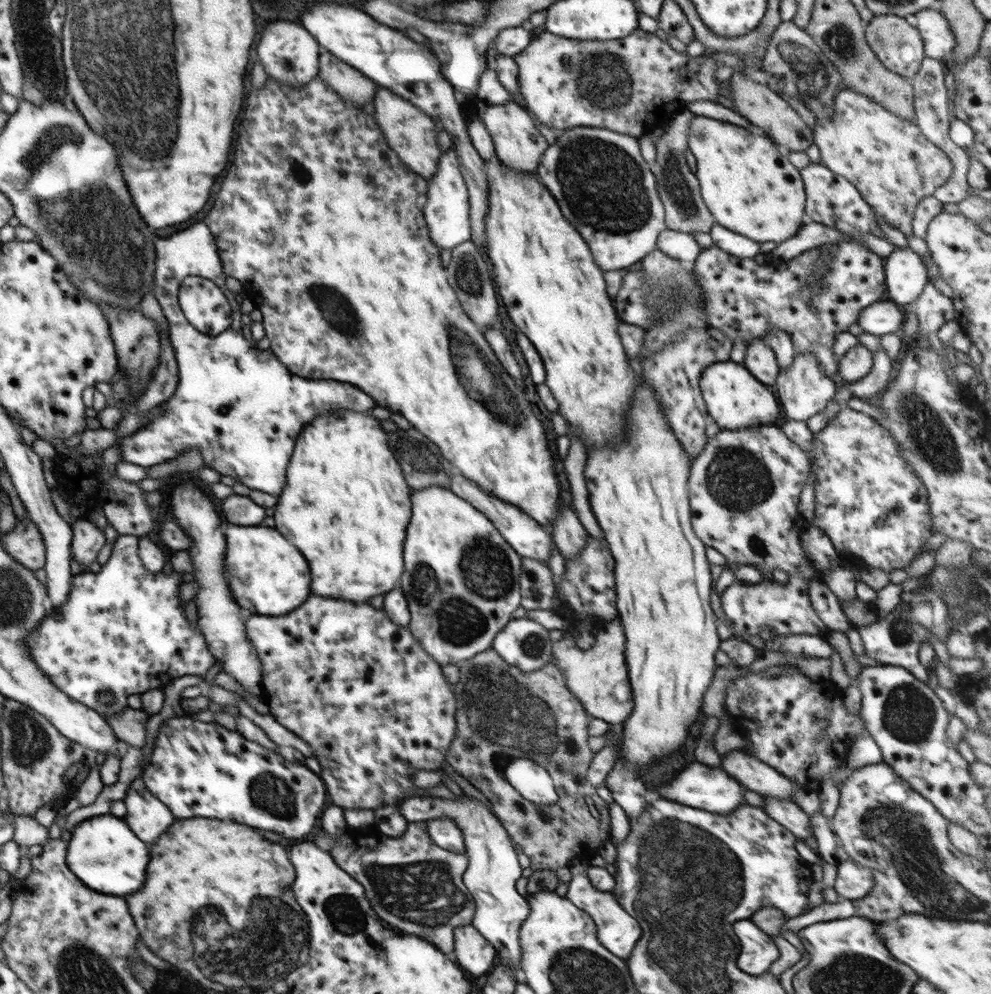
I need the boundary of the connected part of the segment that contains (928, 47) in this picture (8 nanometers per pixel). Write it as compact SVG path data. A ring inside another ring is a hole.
M939 8L919 10L910 20L919 30L926 57L942 60L944 54L955 48L954 33Z

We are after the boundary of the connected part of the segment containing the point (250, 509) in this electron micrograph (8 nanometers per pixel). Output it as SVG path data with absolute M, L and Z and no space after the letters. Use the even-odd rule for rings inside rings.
M230 496L222 502L222 514L228 522L238 526L256 526L264 520L264 507L254 504L248 496Z

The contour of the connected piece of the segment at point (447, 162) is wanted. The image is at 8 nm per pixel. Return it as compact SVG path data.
M456 145L440 157L436 172L427 180L427 201L423 208L424 219L430 231L431 241L439 248L453 249L460 243L471 240L469 220L469 194L460 170L460 159L456 157Z

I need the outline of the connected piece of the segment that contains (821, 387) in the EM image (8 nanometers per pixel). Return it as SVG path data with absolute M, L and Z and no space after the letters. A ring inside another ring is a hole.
M800 351L794 355L793 361L790 370L786 368L784 372L779 372L775 382L776 396L781 404L783 420L806 421L828 406L828 402L834 399L837 386L828 375L820 370L816 355L808 351Z

